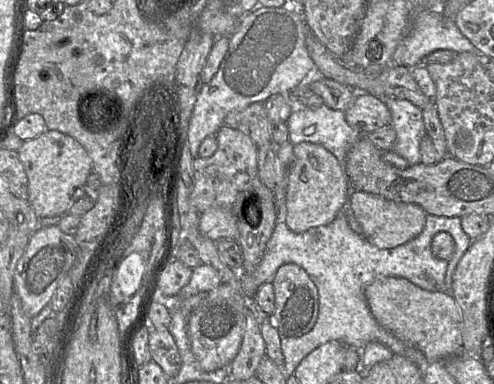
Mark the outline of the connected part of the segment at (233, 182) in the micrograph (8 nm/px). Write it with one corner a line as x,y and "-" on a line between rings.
223,125
215,134
217,150
211,157
193,160
194,185
191,203
199,214
216,207
232,208
238,194
258,176
258,147
243,132

